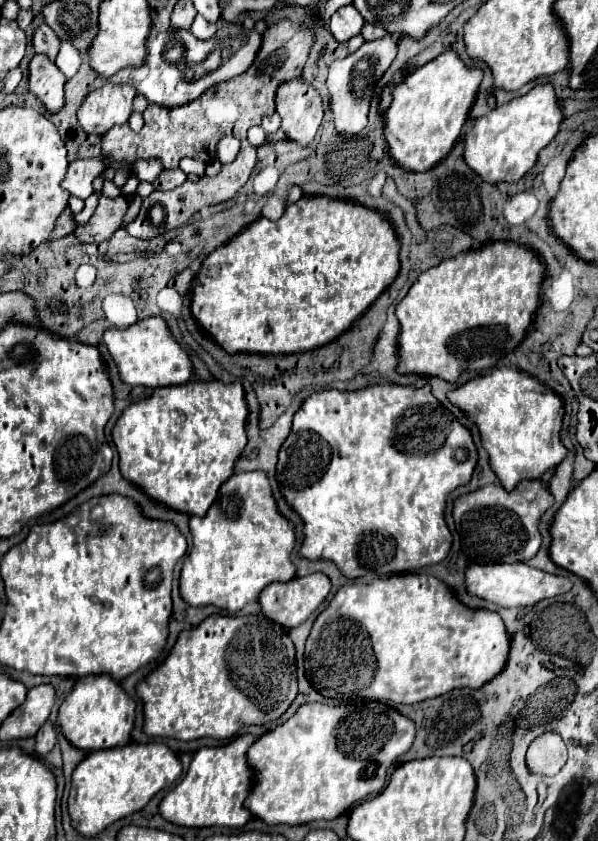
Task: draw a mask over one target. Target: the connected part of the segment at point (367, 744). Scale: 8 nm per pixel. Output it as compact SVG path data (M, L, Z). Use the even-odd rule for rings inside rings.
M379 701L361 705L331 707L323 703L305 703L283 725L259 737L247 751L249 767L255 771L245 807L269 825L303 825L317 819L335 819L347 813L353 803L379 793L387 781L389 765L409 751L415 741L415 723Z

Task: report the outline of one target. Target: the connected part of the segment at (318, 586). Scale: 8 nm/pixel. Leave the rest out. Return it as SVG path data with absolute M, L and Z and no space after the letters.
M313 573L307 577L295 577L287 583L267 585L259 595L259 605L261 605L261 611L267 619L283 625L285 629L291 629L291 627L301 625L325 601L329 589L331 589L331 581L323 573Z

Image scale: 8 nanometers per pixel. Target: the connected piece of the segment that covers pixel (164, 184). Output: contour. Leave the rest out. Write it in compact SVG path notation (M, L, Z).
M175 169L175 171L161 171L159 173L159 179L155 179L155 189L163 189L163 191L169 191L169 189L175 189L175 185L179 183L185 183L187 175L181 171L181 169Z

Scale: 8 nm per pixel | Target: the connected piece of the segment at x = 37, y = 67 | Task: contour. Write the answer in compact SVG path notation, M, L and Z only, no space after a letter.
M37 53L31 59L29 69L31 69L29 91L35 93L49 111L53 111L53 113L61 111L65 75L59 71L59 67L53 61L49 61L47 55Z

